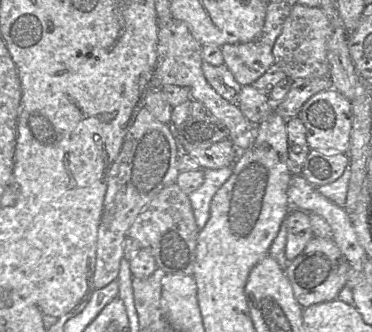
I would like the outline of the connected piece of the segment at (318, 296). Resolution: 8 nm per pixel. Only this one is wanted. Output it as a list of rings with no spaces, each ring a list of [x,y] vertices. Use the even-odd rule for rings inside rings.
[[[313,237],[303,251],[289,261],[285,274],[288,278],[295,299],[302,308],[312,304],[328,302],[337,298],[346,285],[350,265],[333,239]]]

